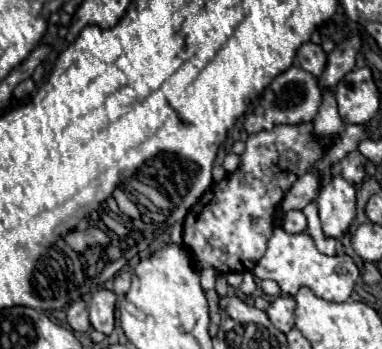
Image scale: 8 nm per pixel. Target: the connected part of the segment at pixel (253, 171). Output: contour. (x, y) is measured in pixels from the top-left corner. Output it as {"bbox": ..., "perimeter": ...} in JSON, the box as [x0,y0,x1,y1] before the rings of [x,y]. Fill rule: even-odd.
{"bbox":[182,123,336,275],"perimeter":[[[312,123],[276,125],[270,131],[248,135],[238,169],[214,183],[184,219],[182,243],[190,251],[196,269],[214,267],[220,275],[252,271],[266,251],[266,241],[272,237],[276,209],[284,195],[298,177],[324,159],[334,141],[336,135],[316,137]]]}

